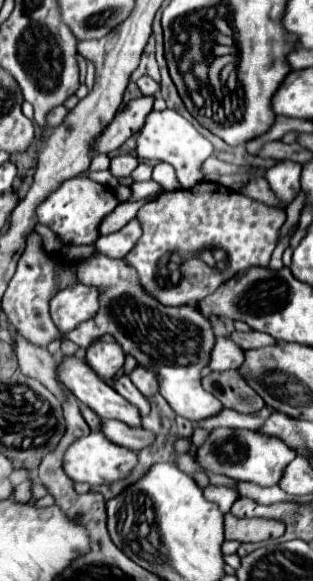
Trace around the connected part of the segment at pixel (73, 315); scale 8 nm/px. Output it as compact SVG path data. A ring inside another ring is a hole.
M71 285L51 301L51 317L59 331L67 333L97 313L97 287Z

